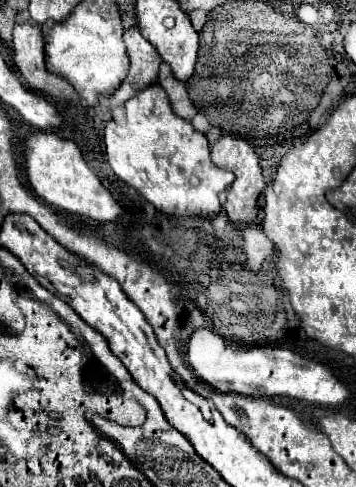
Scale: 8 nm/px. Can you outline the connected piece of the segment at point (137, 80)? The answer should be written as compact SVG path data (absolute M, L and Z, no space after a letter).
M137 28L125 30L125 46L127 46L127 56L129 56L131 68L129 68L123 84L111 96L113 108L123 106L123 102L133 98L139 90L155 84L159 64L161 64L157 50L141 36L141 32Z

